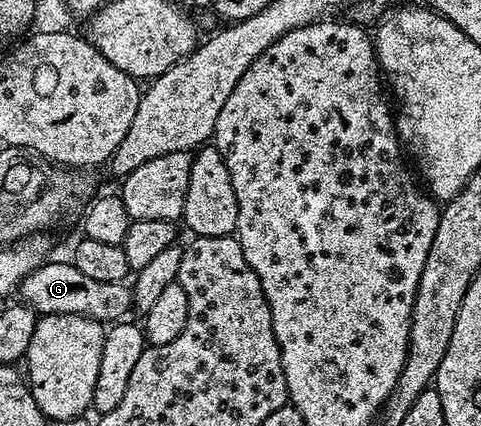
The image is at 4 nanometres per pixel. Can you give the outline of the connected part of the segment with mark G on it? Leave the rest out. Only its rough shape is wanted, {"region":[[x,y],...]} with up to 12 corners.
{"region":[[46,260],[19,298],[41,316],[116,324],[133,310],[125,282]]}

